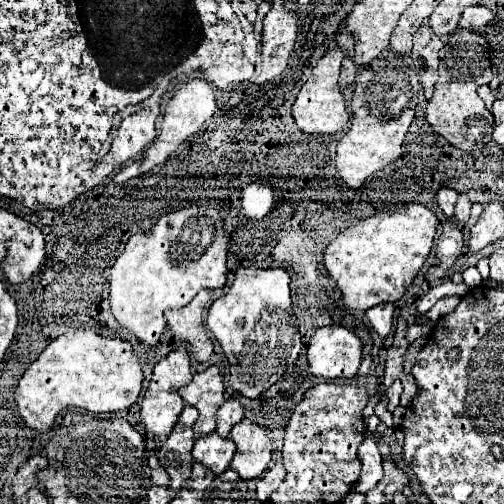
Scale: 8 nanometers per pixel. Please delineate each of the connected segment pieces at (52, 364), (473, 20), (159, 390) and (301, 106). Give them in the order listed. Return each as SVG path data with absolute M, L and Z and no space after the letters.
M71 330L51 340L39 358L25 370L15 388L15 402L29 428L47 432L55 416L65 408L85 408L93 414L129 408L137 402L141 384L141 364L127 340L119 336L101 336L91 330Z
M471 6L471 8L467 8L461 14L459 26L475 30L475 32L481 32L487 24L491 24L493 18L495 18L495 14L489 8L485 8L485 6Z
M177 348L177 350L169 352L163 360L159 360L155 364L149 388L147 388L147 392L143 396L143 402L141 402L141 418L143 418L143 424L145 424L147 432L151 432L159 438L167 438L171 434L173 426L177 424L177 418L179 418L181 410L185 408L185 402L181 400L177 390L181 386L189 384L191 380L193 380L193 374L191 374L191 364L189 364L189 354L187 354L185 348Z
M341 50L327 52L317 62L317 66L313 68L311 78L303 84L301 92L297 94L297 100L295 100L293 108L291 108L291 112L293 112L295 124L307 136L313 136L313 138L317 138L317 136L339 136L339 130L349 120L349 112L347 112L345 104L343 104L343 94L341 94L339 84L337 84L341 60L343 60L343 52Z

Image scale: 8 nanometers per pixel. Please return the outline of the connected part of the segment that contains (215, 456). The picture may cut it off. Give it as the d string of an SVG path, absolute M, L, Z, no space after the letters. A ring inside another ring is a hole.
M217 432L199 436L193 446L195 462L209 468L215 476L219 476L235 456L235 444L229 438L221 438Z

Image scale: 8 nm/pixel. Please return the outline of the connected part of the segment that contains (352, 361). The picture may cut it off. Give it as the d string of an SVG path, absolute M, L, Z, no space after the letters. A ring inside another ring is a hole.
M319 328L307 346L307 364L313 376L353 378L361 366L361 340L347 328Z

